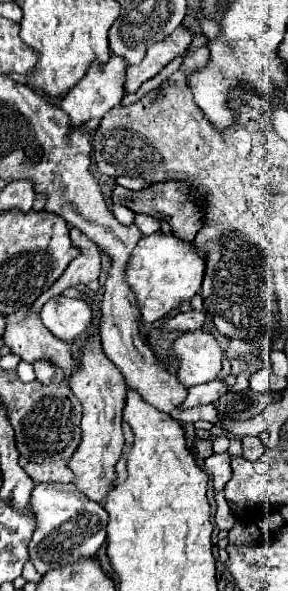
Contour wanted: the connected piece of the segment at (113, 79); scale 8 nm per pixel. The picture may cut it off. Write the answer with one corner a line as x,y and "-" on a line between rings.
110,56
110,60
100,68
98,64
92,64
92,68
86,72
86,76
68,92
66,98
62,98
62,102
58,104
58,100
54,100
48,96
42,90
38,88
31,88
39,95
41,95
46,101
51,104
56,104
70,116
70,128
72,130
78,130
80,126
86,124
86,120
90,118
102,118
106,112
110,112
116,104
120,104
122,96
124,96
124,72
126,72
126,64
120,56

